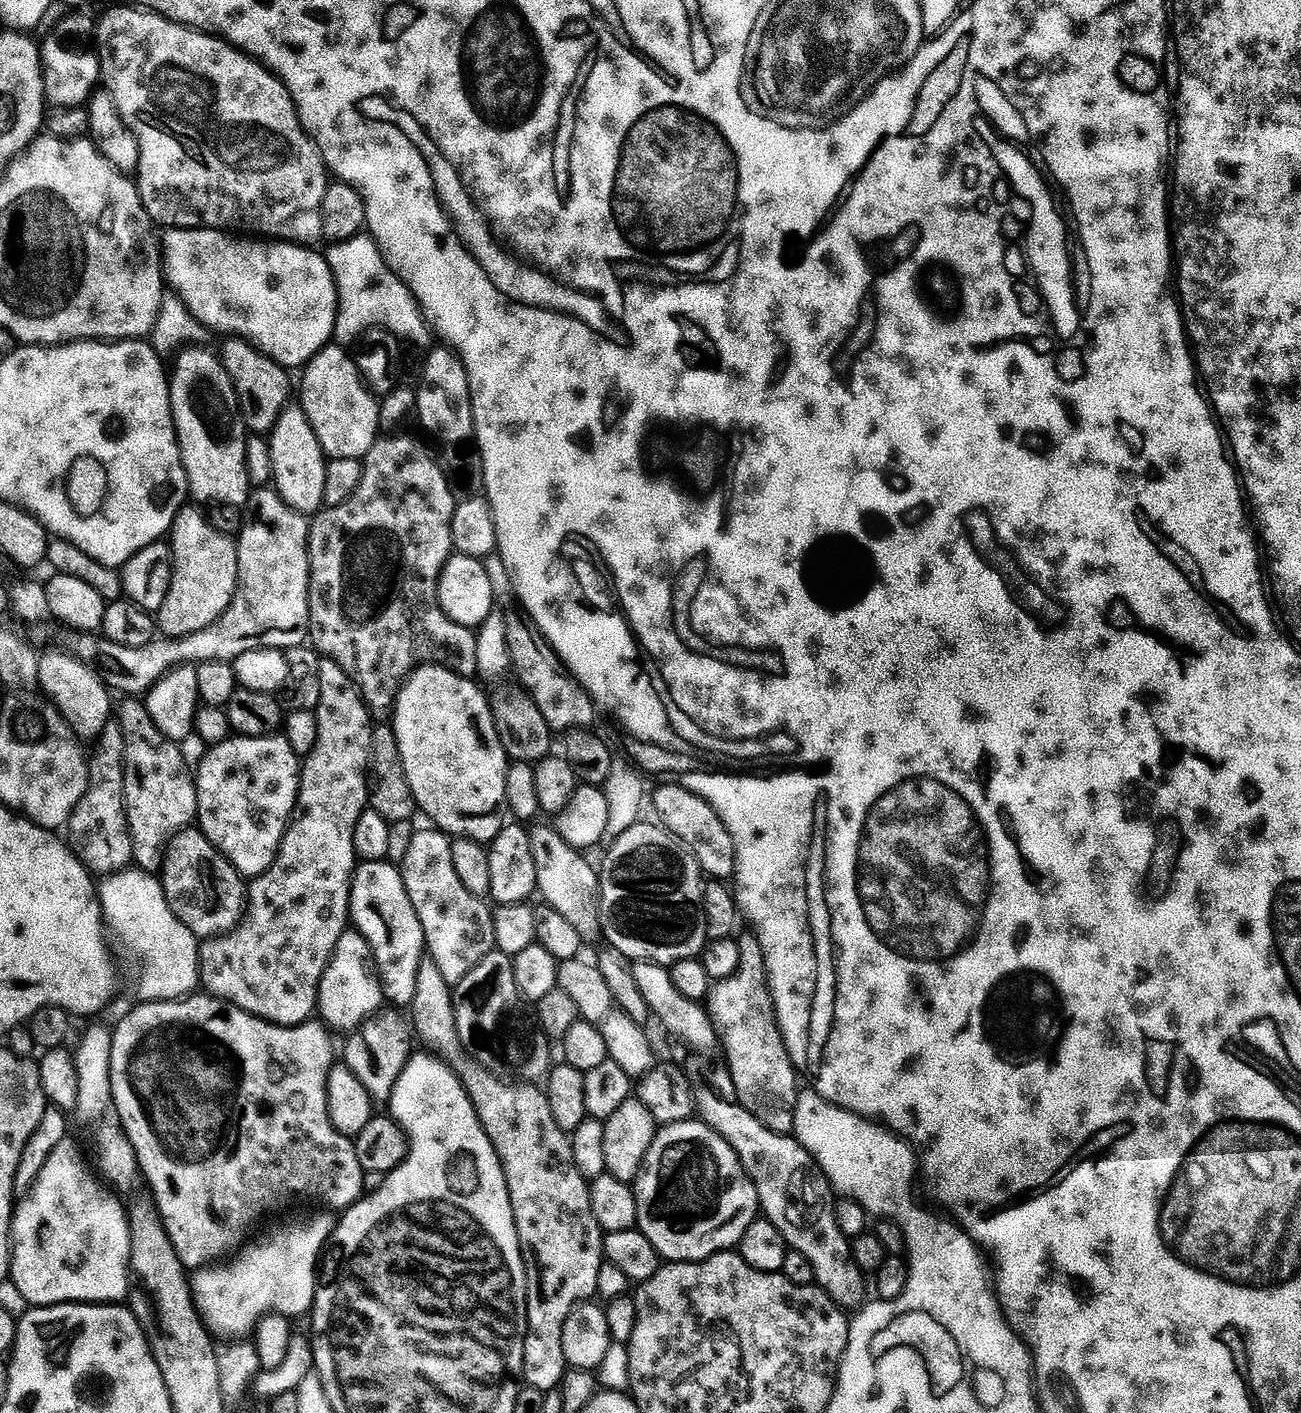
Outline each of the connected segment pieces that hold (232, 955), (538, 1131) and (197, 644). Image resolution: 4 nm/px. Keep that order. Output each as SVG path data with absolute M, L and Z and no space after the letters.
M327 658L320 661L320 677L322 678L322 694L318 698L318 706L314 709L318 718L318 742L314 742L314 750L310 750L308 756L303 757L300 770L300 789L296 799L296 810L289 823L288 829L280 843L280 849L276 855L276 861L270 866L268 872L255 877L247 885L248 903L244 909L244 916L239 926L228 932L225 936L216 936L213 940L205 940L200 944L200 984L205 993L216 996L219 1000L225 1000L227 1004L238 1006L246 1010L250 1015L257 1016L270 1024L281 1024L284 1028L293 1028L299 1024L306 1024L313 1019L317 1011L316 995L320 989L320 979L326 970L328 960L332 957L332 951L338 946L338 938L349 927L350 917L348 915L348 889L352 886L352 874L358 867L358 857L354 850L354 826L358 818L369 807L368 786L370 783L368 772L368 747L374 727L374 716L365 702L355 682L338 666L336 660Z
M430 958L420 961L418 966L418 976L416 978L416 989L414 990L414 998L410 1005L410 1013L412 1012L412 1024L416 1027L416 1032L420 1035L423 1044L430 1049L441 1060L445 1061L449 1068L455 1072L457 1078L460 1079L465 1090L468 1092L470 1102L474 1106L474 1110L478 1114L478 1118L482 1122L482 1126L486 1130L486 1134L490 1138L490 1142L494 1146L494 1150L498 1154L498 1158L504 1164L504 1177L506 1178L506 1186L510 1194L510 1206L514 1214L514 1226L518 1230L518 1242L520 1243L520 1254L522 1257L522 1284L528 1289L524 1292L524 1300L522 1296L522 1336L524 1332L524 1341L520 1344L520 1368L524 1371L523 1383L527 1387L538 1390L543 1394L559 1389L560 1381L564 1379L566 1365L564 1355L562 1354L562 1326L566 1322L566 1318L570 1310L575 1304L588 1302L596 1296L598 1290L598 1274L600 1268L605 1264L604 1259L604 1238L605 1233L600 1231L598 1222L594 1218L594 1210L590 1206L590 1184L584 1179L584 1175L576 1168L574 1162L574 1154L572 1153L572 1142L569 1133L562 1131L558 1126L558 1122L554 1122L554 1114L550 1114L550 1102L548 1101L545 1089L535 1084L518 1084L515 1082L505 1082L499 1080L497 1076L491 1076L485 1068L477 1068L468 1056L464 1055L463 1049L460 1047L460 1040L456 1037L456 1023L454 1022L454 1010L452 1009L452 988L444 981L442 976L438 974L438 966L434 966L434 962Z
M260 486L249 495L246 505L248 517L244 520L244 529L238 535L238 578L236 593L230 606L206 630L179 638L153 638L146 646L127 648L118 646L118 642L105 640L100 634L84 634L79 637L75 651L85 663L91 664L100 674L100 679L113 693L144 694L164 675L168 669L187 662L205 660L237 660L244 652L255 648L279 648L287 650L301 647L309 639L310 622L310 562L308 561L308 530L310 520L303 512L290 507L276 493L275 487Z

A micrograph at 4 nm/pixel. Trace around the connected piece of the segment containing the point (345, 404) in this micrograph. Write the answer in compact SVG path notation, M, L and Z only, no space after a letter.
M336 342L324 345L324 349L303 369L304 377L300 384L298 380L298 404L303 408L310 426L314 426L314 434L318 434L318 442L325 456L334 460L354 458L363 461L370 446L376 444L382 432L380 405L364 383L353 353L349 349L348 352L339 348Z

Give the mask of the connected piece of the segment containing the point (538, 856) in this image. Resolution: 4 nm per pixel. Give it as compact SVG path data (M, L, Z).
M555 827L532 828L528 833L530 850L534 854L536 867L536 890L547 907L558 910L570 926L574 926L581 934L587 933L587 928L595 929L600 922L600 882L597 869L587 860L583 851L570 847L560 837Z

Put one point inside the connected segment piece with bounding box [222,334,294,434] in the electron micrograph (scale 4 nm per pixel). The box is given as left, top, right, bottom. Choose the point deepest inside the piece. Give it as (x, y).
(263, 387)

